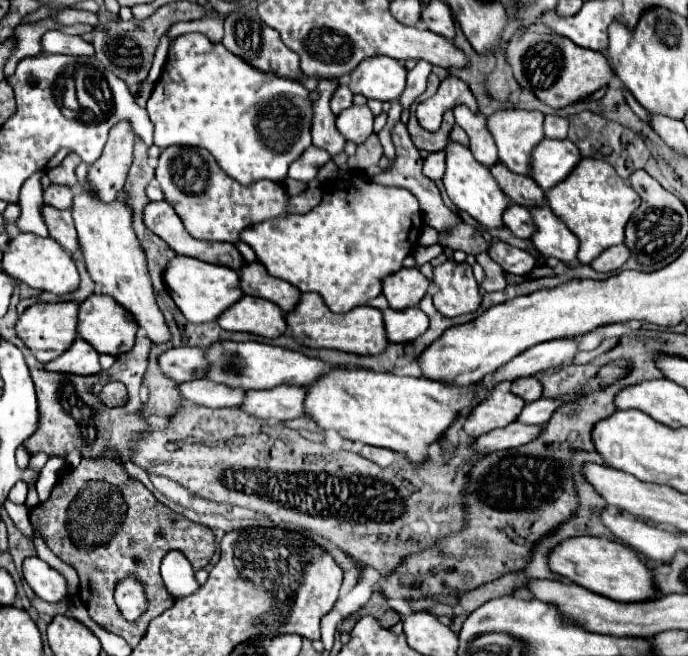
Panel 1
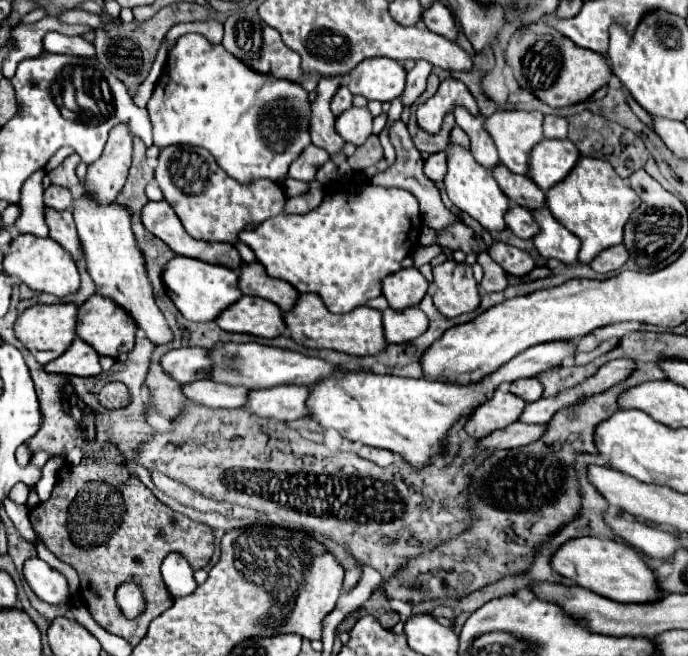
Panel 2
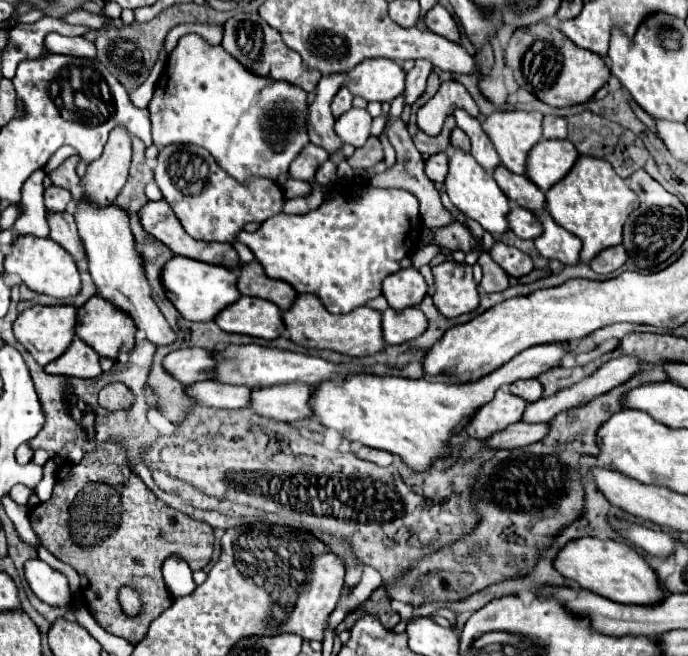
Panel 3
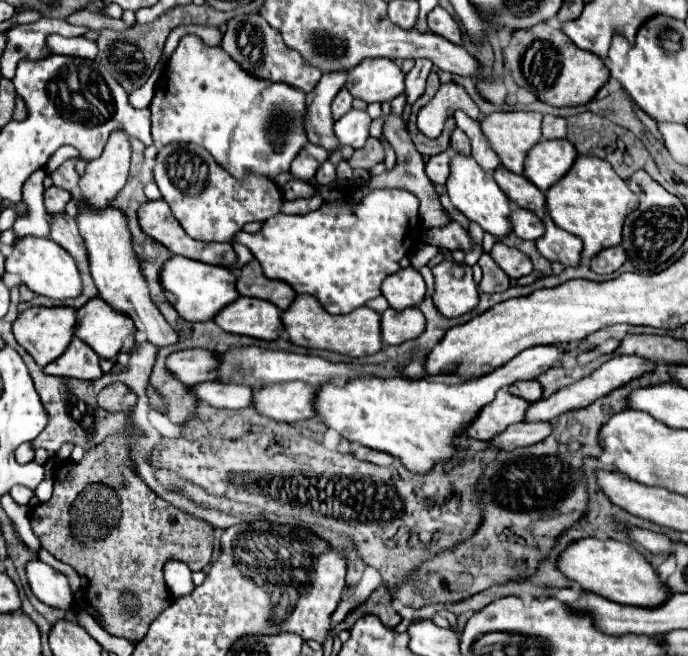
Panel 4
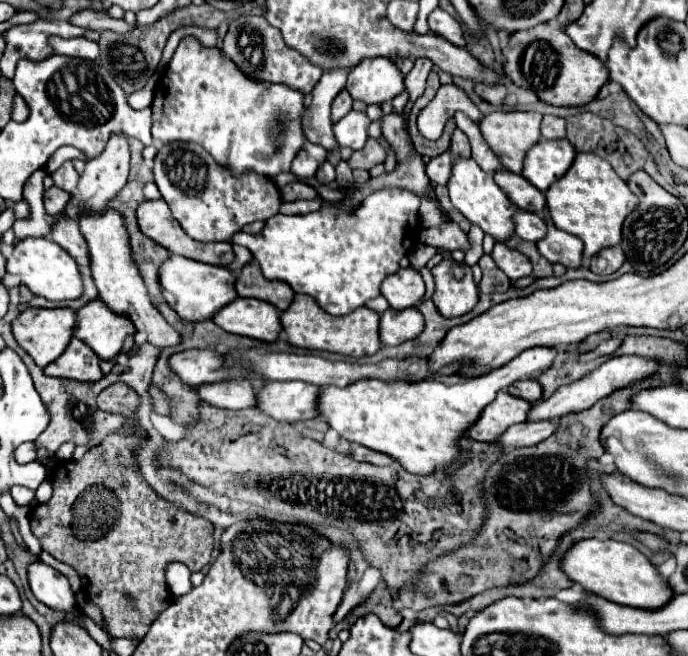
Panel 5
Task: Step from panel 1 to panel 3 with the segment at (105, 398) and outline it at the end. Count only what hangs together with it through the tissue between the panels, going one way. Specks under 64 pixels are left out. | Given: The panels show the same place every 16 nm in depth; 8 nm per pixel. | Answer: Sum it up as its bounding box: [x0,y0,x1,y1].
[98,382,134,402]

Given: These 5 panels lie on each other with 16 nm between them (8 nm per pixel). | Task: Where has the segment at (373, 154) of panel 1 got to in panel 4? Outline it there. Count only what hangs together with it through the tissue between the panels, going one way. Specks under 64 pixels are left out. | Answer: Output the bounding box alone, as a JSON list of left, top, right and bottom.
[348,138,384,170]

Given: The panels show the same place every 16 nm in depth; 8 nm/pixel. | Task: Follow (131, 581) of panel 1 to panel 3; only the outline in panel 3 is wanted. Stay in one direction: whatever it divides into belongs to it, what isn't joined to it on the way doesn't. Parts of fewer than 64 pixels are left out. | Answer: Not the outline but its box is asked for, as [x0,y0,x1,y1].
[120,588,140,616]

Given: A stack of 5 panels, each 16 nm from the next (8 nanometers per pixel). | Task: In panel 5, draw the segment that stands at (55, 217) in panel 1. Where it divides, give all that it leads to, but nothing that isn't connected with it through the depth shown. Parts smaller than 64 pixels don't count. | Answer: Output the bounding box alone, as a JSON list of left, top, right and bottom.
[52,216,90,282]

